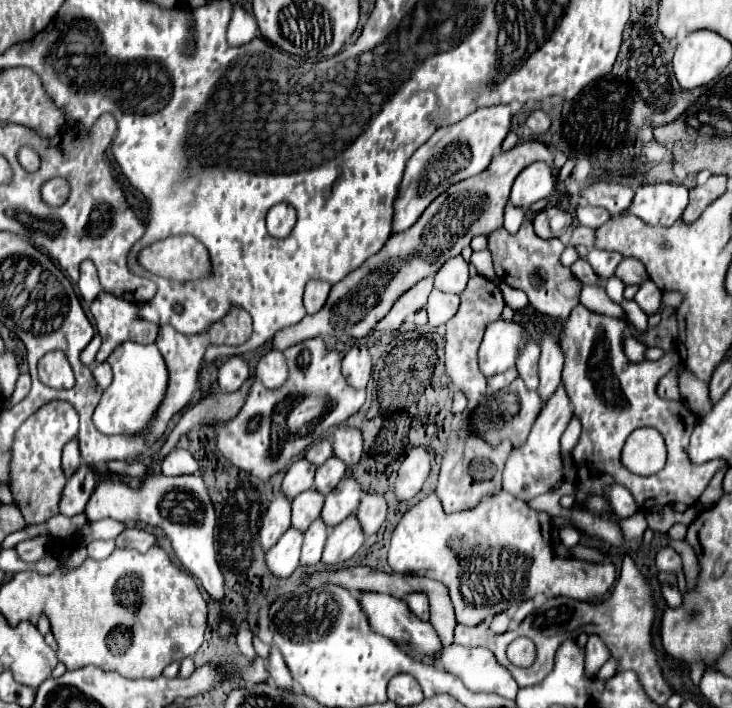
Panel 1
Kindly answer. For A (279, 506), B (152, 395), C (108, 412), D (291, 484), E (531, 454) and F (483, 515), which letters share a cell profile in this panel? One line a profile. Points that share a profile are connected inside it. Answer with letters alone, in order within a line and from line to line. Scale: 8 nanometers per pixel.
A
B C
D
E
F

